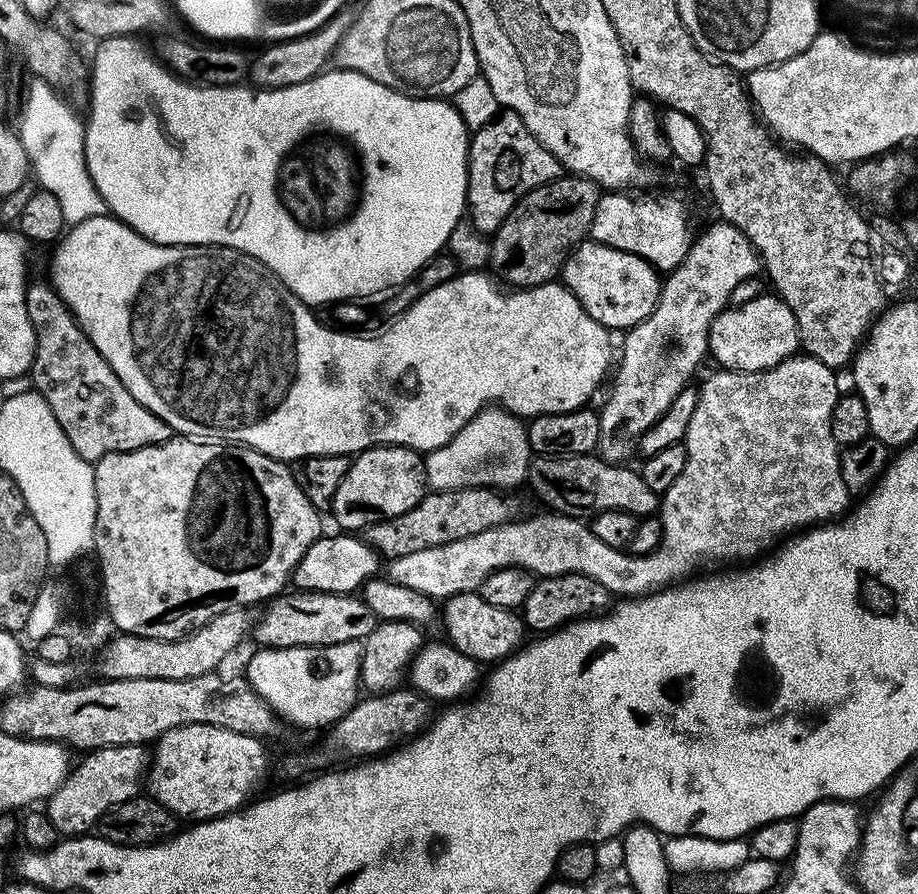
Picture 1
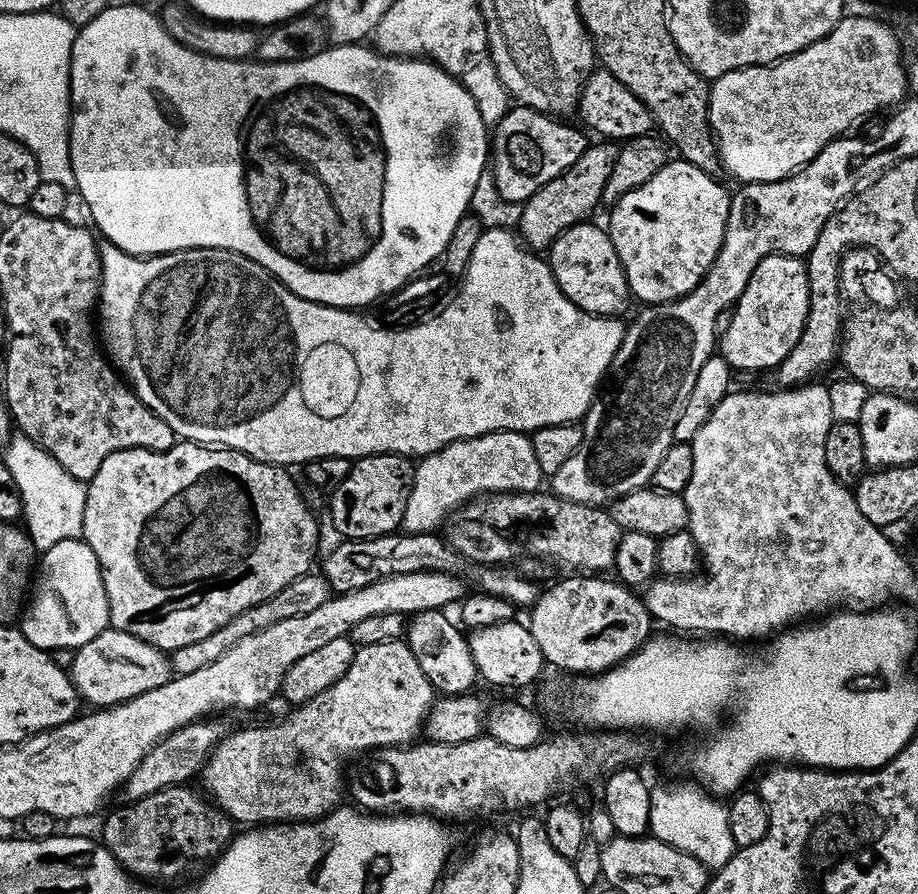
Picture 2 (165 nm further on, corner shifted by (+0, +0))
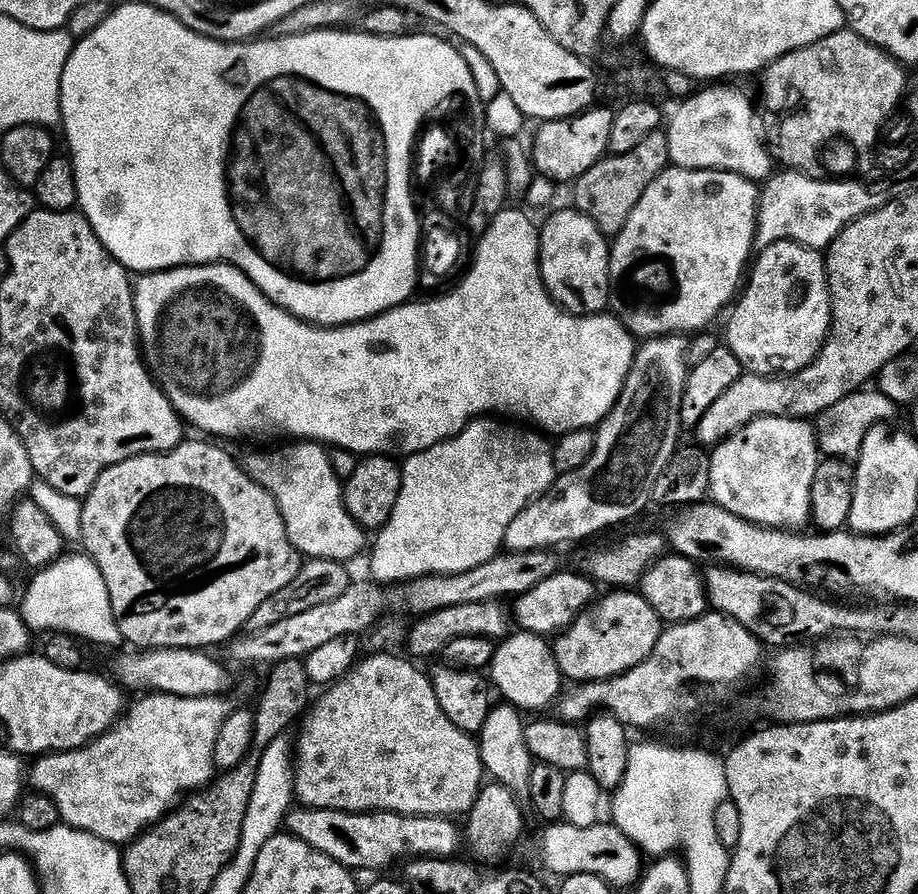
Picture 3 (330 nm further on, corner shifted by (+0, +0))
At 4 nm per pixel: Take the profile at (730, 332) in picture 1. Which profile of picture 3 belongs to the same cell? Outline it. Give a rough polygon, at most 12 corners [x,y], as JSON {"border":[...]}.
{"border":[[759,249],[723,343],[759,376],[806,367],[832,304],[825,253]]}

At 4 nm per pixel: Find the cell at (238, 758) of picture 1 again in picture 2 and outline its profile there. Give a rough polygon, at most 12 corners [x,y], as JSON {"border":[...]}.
{"border":[[403,639],[223,736],[201,787],[239,825],[328,815],[344,763],[413,743],[433,686]]}

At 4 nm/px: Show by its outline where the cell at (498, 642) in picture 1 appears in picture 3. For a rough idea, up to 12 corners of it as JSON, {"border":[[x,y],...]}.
{"border":[[547,639],[496,644],[491,683],[525,713],[553,703],[560,667]]}

